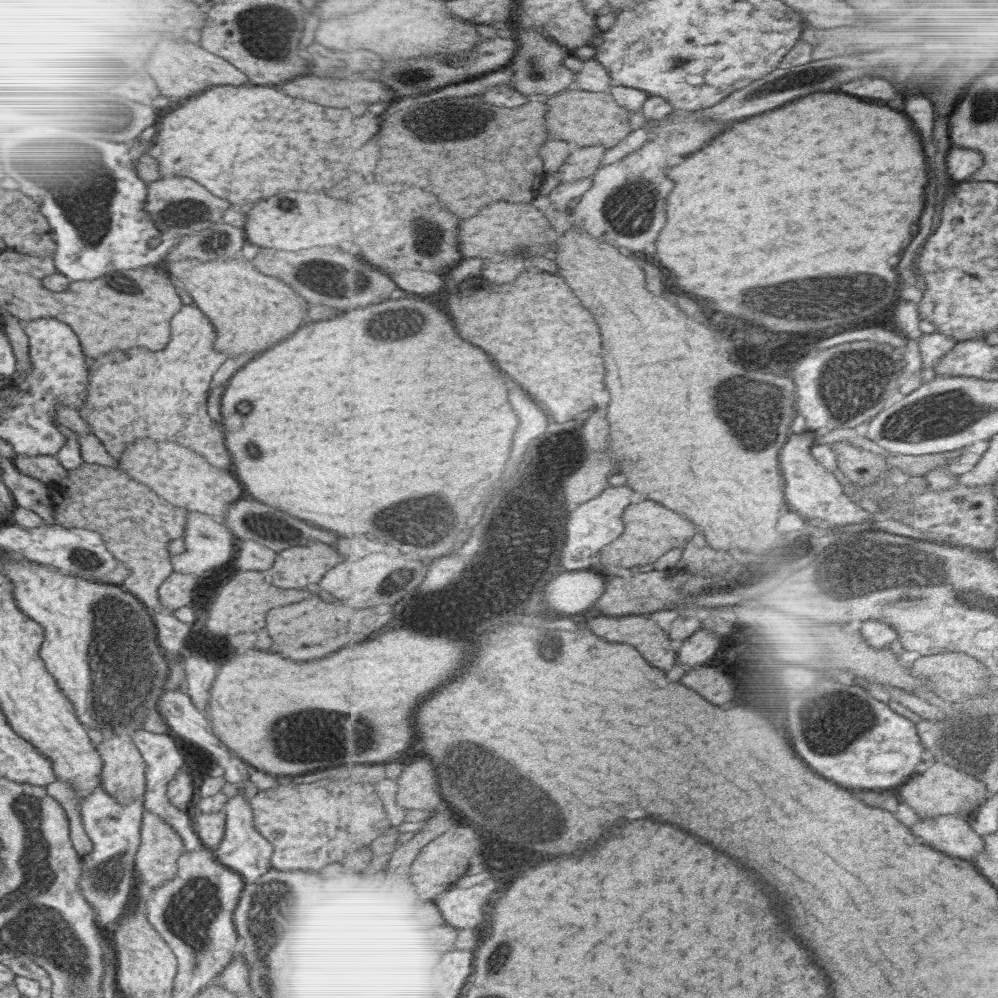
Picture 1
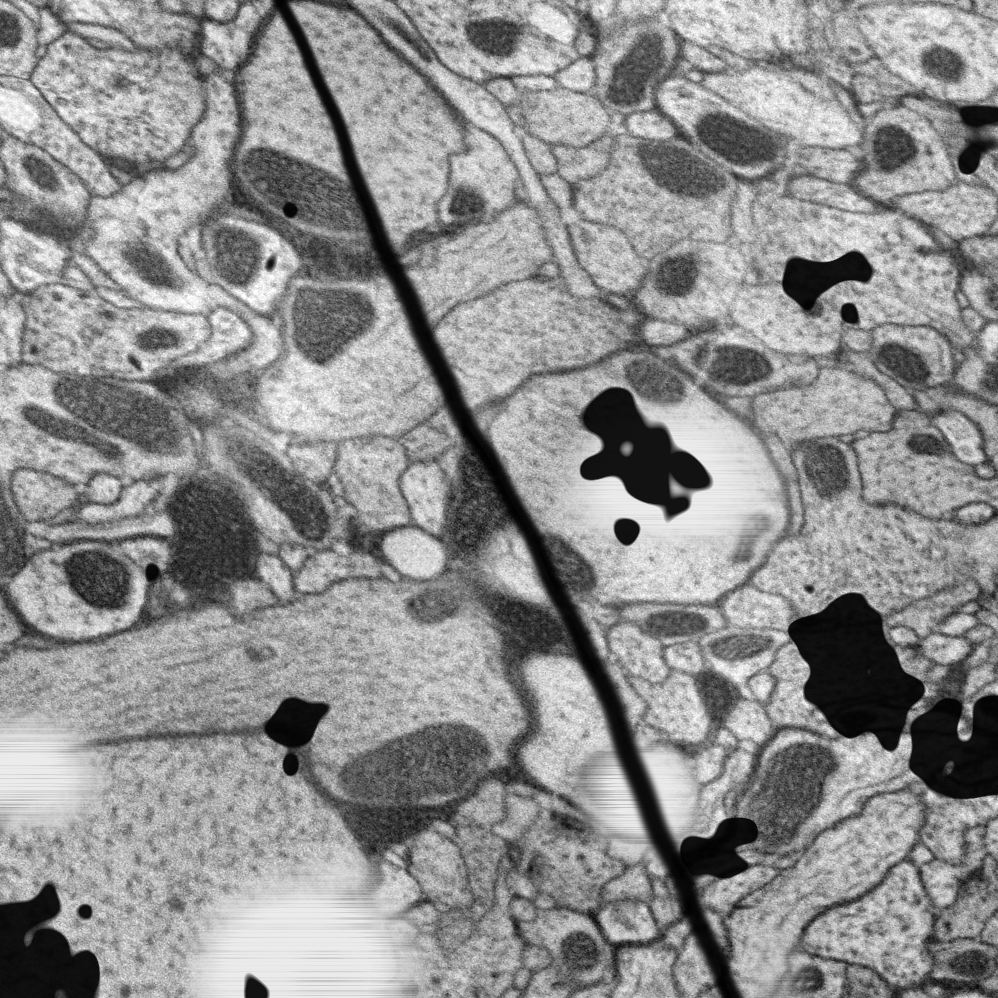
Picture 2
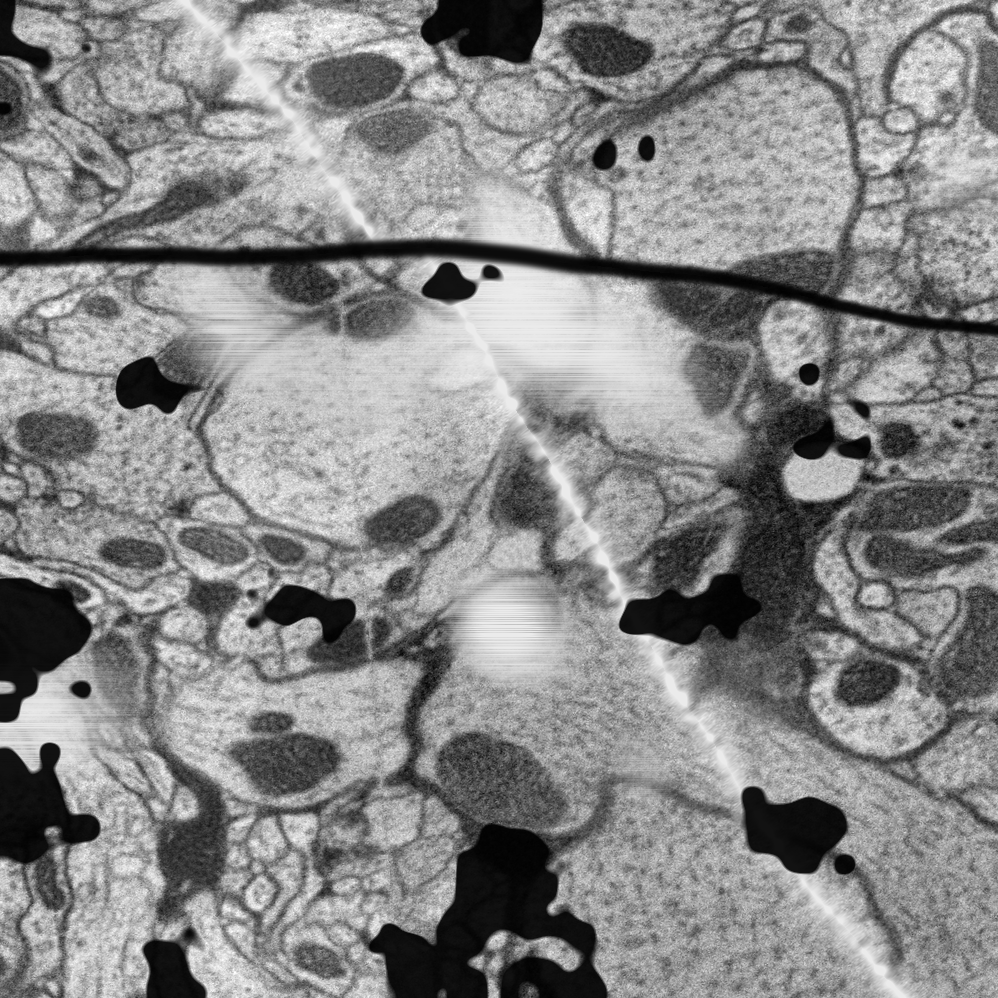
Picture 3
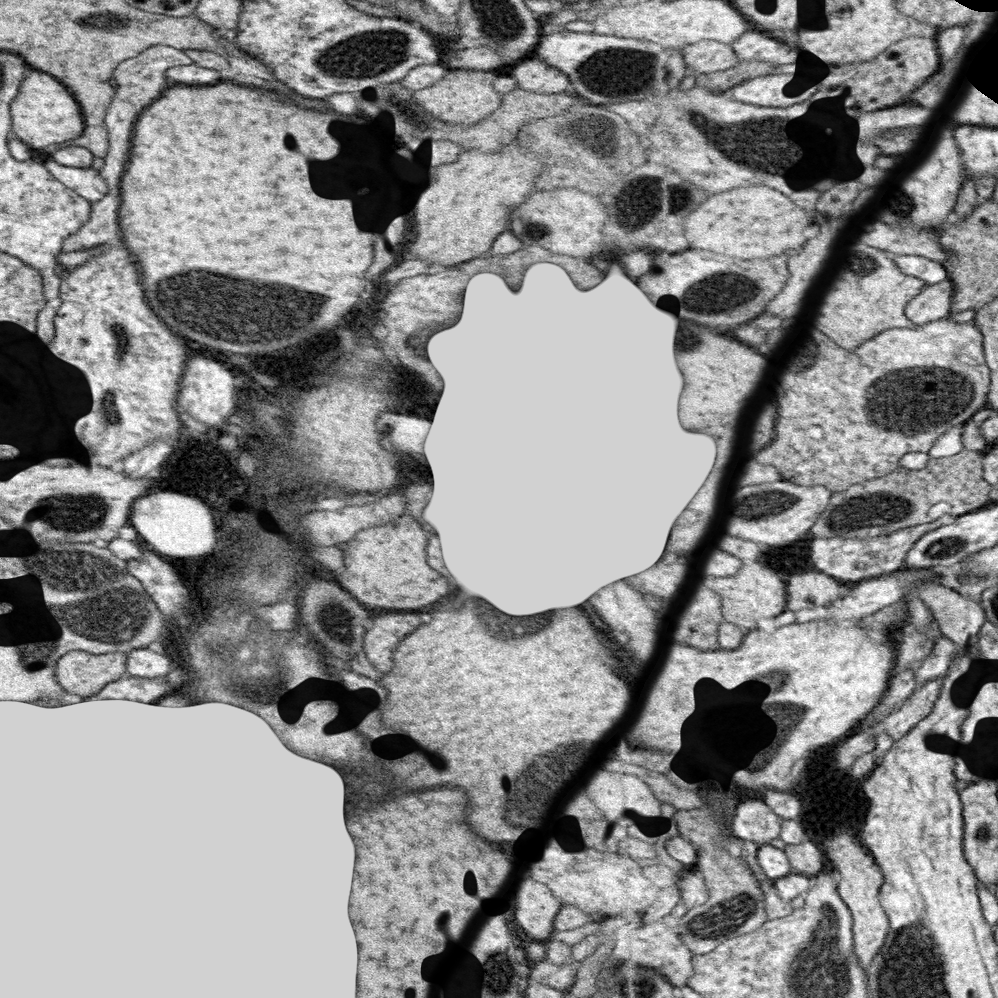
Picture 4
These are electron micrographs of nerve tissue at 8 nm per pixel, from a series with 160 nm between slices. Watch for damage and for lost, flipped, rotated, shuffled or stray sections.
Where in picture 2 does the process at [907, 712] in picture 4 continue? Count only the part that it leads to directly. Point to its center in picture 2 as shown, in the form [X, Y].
[723, 895]

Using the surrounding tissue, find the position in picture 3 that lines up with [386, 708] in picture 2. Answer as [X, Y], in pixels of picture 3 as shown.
[560, 739]

